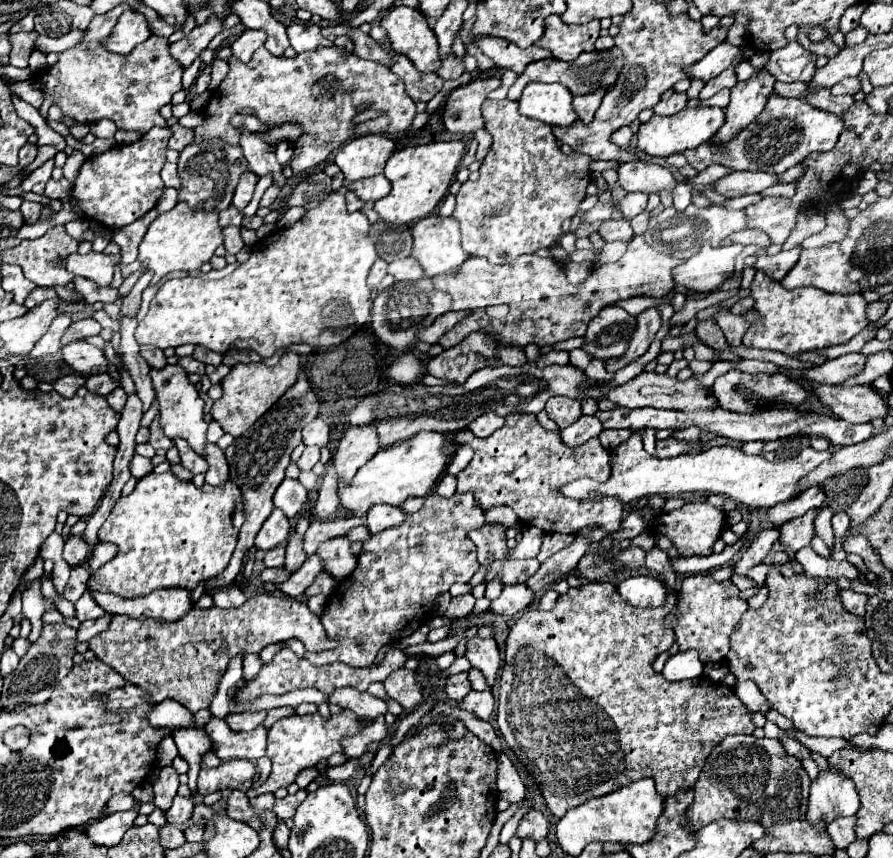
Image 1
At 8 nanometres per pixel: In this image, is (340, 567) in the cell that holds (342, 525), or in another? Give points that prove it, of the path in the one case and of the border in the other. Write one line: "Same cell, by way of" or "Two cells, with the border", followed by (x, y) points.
Two cells, with the border (317, 552), (319, 545), (328, 542), (329, 539), (332, 539), (333, 537), (347, 536)

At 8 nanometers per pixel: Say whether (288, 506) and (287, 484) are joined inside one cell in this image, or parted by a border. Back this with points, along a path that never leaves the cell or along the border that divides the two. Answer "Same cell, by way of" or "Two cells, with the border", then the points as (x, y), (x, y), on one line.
Same cell, by way of (282, 495)

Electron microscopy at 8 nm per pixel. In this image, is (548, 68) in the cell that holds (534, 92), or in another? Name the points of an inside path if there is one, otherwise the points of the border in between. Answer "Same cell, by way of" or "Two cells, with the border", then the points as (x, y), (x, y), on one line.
Two cells, with the border (517, 102), (521, 98), (525, 87), (532, 82), (562, 83), (574, 96)

